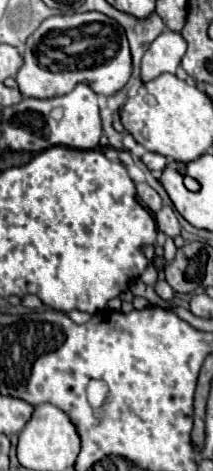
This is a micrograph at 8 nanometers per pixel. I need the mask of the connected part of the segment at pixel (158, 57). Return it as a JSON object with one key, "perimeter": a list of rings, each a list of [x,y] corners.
{"perimeter":[[[165,29],[147,49],[141,61],[141,81],[153,81],[161,73],[175,73],[185,55],[187,43],[179,33]]]}

